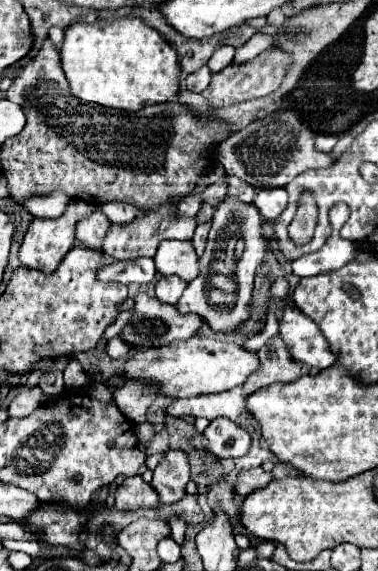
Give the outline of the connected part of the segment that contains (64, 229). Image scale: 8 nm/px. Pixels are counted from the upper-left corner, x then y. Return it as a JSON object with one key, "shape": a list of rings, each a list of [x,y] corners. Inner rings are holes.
{"shape":[[[75,201],[73,205],[69,205],[67,213],[59,219],[35,219],[27,233],[25,233],[25,239],[21,243],[21,249],[19,249],[19,261],[23,267],[27,269],[37,269],[37,271],[43,271],[43,273],[53,273],[57,269],[57,265],[61,263],[61,259],[73,249],[75,245],[75,225],[77,225],[77,219],[93,213],[95,207],[91,203],[85,203],[85,201]]]}

